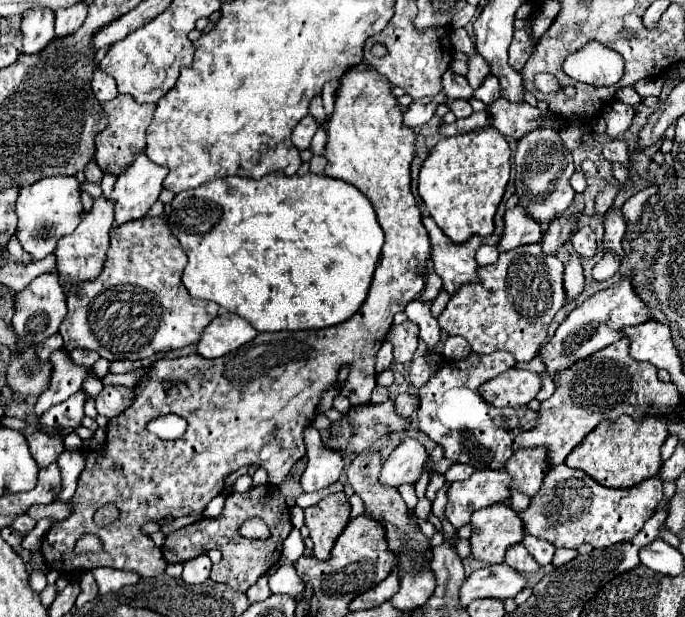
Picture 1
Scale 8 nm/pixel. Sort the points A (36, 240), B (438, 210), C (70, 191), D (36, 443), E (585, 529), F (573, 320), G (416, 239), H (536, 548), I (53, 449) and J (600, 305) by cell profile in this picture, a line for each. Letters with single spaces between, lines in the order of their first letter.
A C
B
D I
E
F J
G
H

